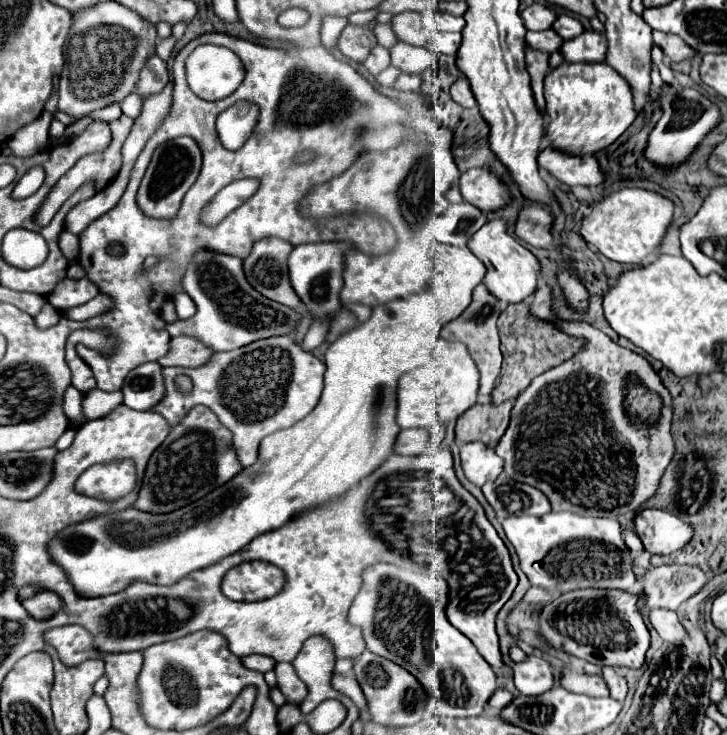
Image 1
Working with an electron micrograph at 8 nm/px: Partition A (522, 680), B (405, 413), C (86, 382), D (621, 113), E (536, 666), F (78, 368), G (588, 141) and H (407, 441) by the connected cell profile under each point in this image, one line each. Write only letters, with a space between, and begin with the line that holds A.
A E
B
C F
D G
H

